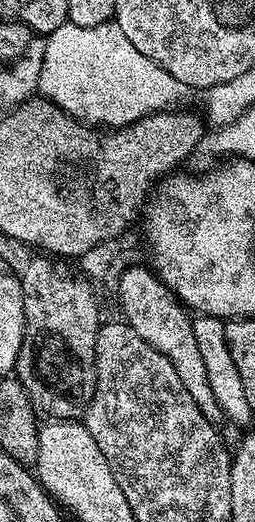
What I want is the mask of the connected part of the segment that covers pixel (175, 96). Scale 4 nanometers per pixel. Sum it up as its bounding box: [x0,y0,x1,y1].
[38,20,188,128]

